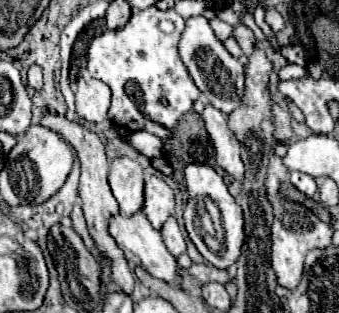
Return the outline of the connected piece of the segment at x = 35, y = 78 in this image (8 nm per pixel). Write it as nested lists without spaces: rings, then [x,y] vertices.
[[[31,66],[29,74],[27,74],[27,86],[31,90],[41,90],[43,88],[43,74],[39,66]]]

